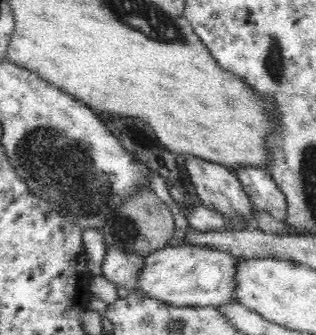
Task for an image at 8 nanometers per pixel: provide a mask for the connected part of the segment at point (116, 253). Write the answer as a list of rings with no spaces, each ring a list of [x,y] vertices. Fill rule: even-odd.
[[[107,247],[103,258],[102,276],[118,287],[129,291],[138,289],[138,275],[143,267],[144,257],[118,247]]]

